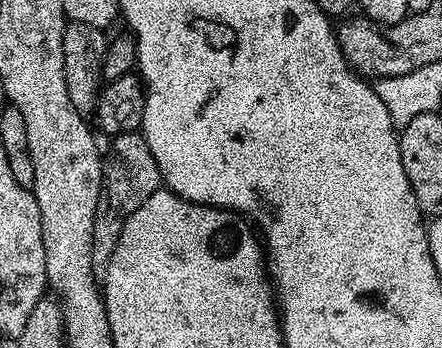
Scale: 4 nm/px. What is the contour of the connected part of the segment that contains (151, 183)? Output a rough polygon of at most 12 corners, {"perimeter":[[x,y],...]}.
{"perimeter":[[118,134],[104,155],[91,232],[104,279],[123,224],[162,189],[144,134]]}

